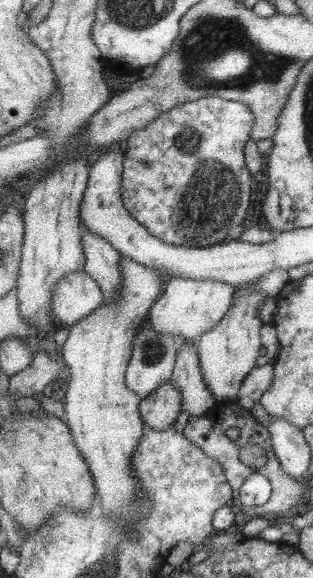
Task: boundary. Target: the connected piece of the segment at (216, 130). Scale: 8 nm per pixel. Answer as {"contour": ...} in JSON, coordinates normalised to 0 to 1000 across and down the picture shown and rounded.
{"contour":[[[652,166],[562,182],[473,218],[422,227],[390,251],[396,362],[482,408],[537,422],[645,429],[709,419],[722,405],[677,401],[760,391],[799,356],[780,254],[808,218],[815,201],[789,182]]]}

